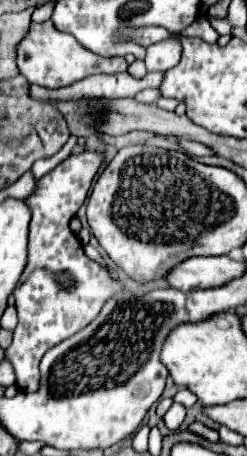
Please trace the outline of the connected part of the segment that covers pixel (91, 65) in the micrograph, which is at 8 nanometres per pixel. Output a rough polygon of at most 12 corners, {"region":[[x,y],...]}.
{"region":[[52,21],[30,23],[16,65],[50,89],[128,69],[98,57]]}

